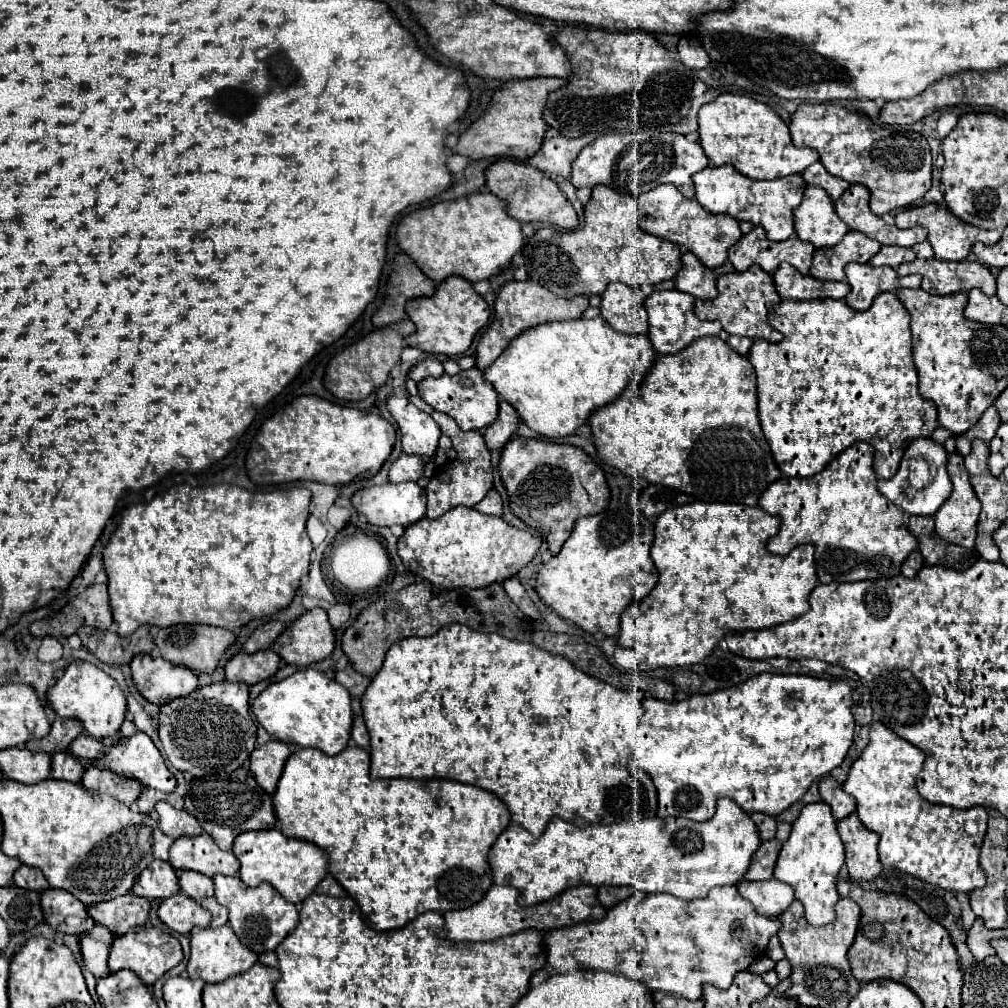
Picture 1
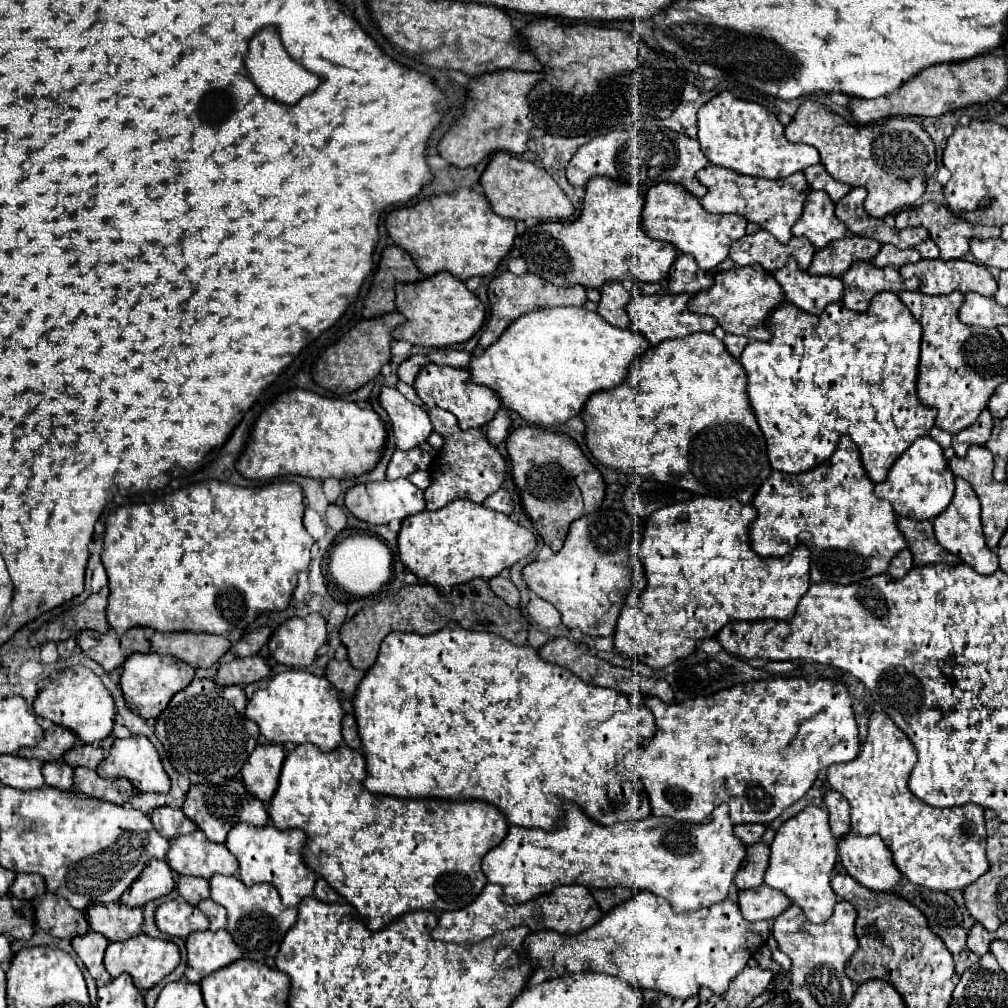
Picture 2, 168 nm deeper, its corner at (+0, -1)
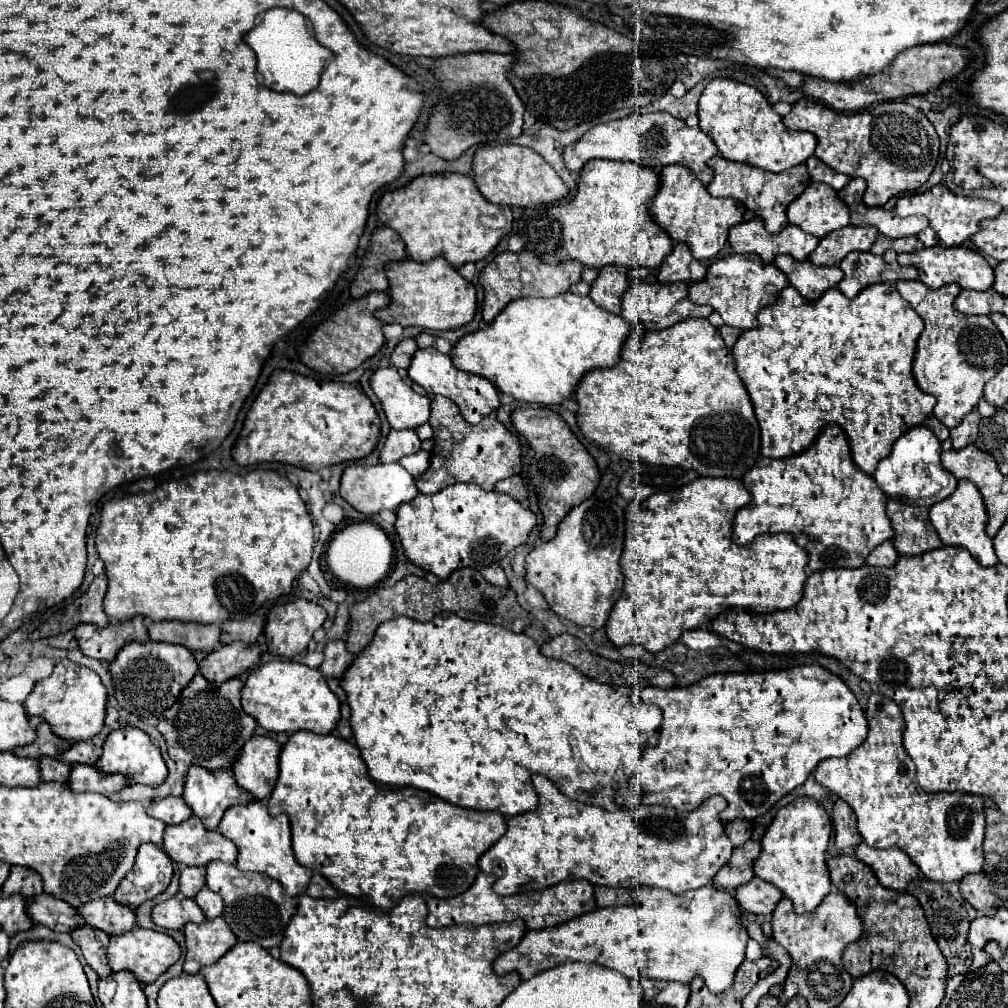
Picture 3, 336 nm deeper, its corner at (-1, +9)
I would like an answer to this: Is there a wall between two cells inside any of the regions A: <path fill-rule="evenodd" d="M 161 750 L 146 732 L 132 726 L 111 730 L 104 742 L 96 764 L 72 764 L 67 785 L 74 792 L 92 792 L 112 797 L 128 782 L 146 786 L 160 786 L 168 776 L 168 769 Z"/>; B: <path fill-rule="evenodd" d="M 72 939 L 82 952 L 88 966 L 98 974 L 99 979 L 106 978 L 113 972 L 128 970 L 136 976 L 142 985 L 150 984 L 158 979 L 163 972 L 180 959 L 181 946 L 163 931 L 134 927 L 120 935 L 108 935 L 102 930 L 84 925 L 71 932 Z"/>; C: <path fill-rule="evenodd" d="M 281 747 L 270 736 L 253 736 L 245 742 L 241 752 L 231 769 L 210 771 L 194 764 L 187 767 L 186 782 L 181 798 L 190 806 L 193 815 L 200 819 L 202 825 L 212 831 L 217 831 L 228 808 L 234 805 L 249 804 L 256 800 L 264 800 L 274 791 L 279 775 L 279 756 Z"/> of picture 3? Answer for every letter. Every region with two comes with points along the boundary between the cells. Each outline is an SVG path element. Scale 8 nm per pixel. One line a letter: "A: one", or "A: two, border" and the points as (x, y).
A: two, border (94, 765), (105, 773), (121, 773), (128, 781)
B: two, border (109, 935), (106, 958), (112, 970)
C: two, border (231, 769), (233, 780), (240, 787), (245, 788), (254, 799)

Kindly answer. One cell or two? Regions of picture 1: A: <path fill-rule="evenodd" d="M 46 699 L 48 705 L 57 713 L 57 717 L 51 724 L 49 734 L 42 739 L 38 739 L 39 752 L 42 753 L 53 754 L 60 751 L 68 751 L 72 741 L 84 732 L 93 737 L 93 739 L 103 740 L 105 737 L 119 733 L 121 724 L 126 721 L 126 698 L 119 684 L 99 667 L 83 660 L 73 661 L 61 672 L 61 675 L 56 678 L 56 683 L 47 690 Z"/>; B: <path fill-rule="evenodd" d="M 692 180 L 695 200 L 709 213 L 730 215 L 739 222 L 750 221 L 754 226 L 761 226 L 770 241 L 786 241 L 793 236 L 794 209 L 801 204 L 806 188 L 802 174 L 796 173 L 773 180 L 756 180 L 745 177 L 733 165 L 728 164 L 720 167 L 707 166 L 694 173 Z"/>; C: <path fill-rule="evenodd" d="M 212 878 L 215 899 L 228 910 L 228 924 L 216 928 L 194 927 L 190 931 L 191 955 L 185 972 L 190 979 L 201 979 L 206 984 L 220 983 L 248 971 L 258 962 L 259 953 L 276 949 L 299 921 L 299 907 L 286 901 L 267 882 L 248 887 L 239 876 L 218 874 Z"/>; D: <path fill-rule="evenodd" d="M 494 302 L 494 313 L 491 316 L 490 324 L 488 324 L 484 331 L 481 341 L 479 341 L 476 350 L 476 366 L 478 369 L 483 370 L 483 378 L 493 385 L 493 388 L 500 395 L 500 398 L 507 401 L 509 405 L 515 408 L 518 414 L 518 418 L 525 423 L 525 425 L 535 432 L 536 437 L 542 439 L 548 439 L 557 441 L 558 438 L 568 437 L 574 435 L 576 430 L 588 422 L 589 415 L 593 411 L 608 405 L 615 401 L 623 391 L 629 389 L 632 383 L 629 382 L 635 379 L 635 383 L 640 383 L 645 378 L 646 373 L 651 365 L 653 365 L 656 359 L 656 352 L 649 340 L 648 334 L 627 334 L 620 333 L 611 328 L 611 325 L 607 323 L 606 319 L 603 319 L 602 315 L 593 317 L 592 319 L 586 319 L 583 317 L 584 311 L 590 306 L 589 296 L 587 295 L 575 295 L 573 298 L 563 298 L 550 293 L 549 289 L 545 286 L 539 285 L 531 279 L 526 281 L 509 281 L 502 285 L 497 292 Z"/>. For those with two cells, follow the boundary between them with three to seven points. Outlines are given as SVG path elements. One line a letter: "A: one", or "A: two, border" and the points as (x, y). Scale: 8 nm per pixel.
A: two, border (57, 716), (76, 718), (81, 723), (84, 731)
B: one
C: two, border (227, 924), (234, 935), (246, 947), (257, 954)
D: two, border (582, 316), (566, 320), (549, 320), (523, 330), (483, 370)

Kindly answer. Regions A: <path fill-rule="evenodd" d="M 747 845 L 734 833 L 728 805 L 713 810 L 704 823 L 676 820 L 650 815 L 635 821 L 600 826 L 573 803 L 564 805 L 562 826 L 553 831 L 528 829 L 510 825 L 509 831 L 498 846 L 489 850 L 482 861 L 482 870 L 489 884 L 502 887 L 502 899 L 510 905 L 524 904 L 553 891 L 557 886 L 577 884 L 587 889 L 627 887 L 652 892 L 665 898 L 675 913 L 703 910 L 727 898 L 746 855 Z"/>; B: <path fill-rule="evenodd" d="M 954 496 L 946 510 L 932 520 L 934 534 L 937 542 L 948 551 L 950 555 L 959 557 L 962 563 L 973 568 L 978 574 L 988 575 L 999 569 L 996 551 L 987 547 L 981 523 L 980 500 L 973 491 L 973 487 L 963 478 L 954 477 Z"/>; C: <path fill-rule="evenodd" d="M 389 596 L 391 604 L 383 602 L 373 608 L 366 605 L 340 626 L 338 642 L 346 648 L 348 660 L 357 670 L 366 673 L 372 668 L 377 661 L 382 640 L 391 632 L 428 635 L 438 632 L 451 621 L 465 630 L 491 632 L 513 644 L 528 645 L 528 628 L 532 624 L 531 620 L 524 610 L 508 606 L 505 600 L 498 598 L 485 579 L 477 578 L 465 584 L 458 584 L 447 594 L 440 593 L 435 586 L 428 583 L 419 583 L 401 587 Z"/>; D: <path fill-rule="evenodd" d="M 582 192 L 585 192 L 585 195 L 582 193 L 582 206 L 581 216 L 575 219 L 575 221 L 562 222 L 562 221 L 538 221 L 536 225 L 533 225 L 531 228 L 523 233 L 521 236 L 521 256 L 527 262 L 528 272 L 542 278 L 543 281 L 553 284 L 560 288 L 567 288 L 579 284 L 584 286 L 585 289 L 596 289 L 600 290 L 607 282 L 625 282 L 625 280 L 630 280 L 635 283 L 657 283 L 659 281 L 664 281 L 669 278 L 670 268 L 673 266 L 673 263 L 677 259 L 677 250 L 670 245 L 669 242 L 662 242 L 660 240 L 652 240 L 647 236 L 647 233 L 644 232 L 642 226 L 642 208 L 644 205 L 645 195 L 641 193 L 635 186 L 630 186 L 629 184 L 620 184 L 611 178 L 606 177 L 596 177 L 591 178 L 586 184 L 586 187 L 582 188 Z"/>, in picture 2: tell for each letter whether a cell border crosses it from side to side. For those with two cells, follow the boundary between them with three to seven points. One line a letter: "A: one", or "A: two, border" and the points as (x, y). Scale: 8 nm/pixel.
A: one
B: one
C: one
D: one

